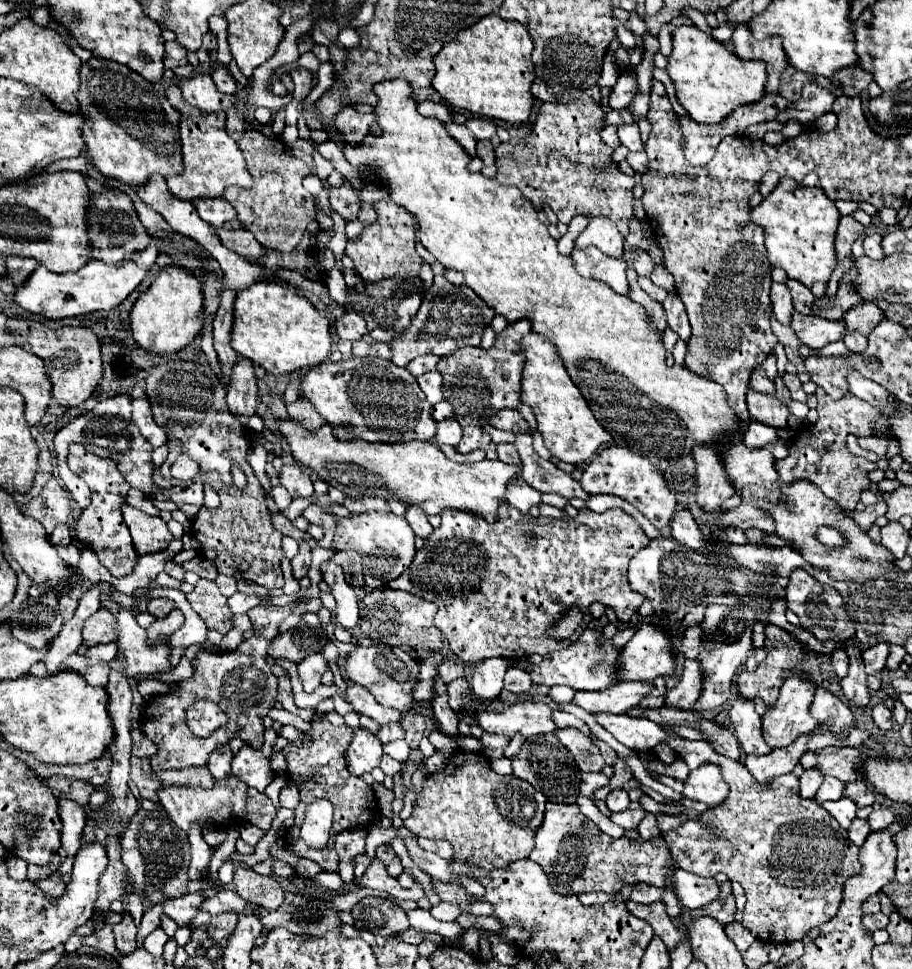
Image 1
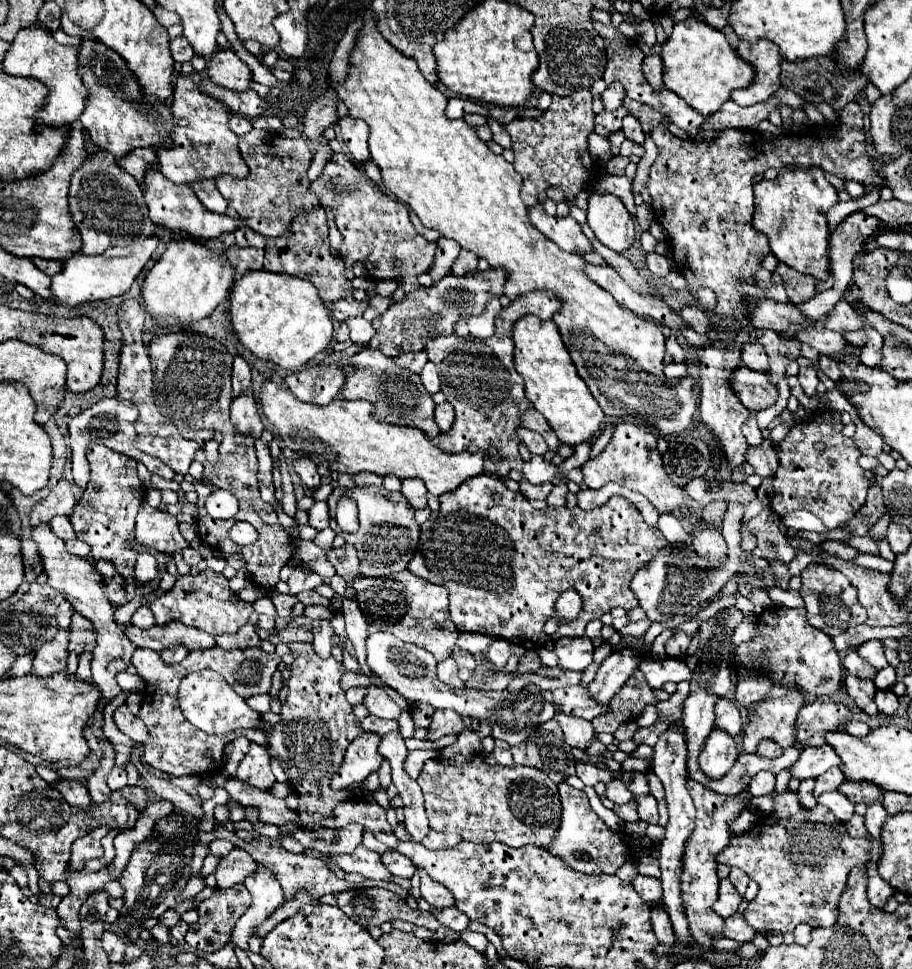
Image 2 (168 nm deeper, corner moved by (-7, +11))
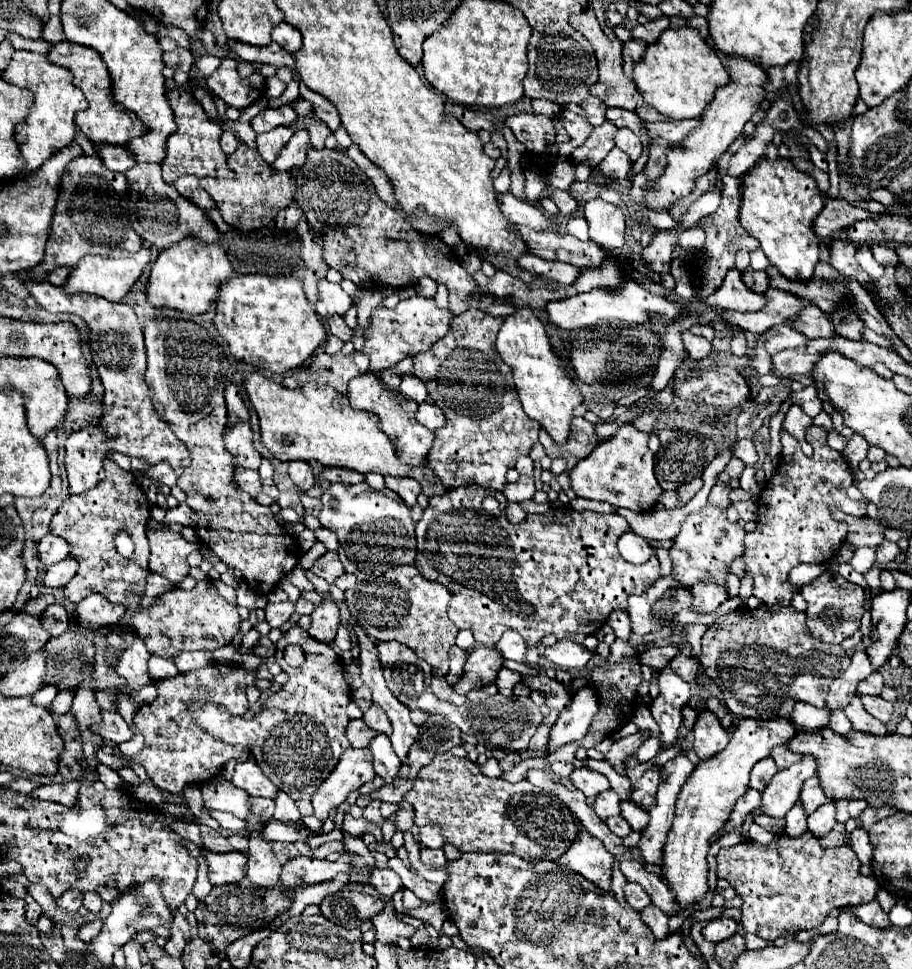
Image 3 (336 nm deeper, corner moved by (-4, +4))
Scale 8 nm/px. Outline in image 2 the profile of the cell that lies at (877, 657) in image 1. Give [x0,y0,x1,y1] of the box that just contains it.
[858,640,888,670]

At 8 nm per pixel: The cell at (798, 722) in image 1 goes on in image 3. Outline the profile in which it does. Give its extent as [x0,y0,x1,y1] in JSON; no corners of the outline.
[663,719,795,909]

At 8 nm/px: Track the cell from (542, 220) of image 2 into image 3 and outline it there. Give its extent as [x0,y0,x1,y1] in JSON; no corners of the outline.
[497,193,555,231]

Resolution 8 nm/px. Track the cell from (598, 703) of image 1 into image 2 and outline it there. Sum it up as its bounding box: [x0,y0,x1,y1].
[640,658,690,688]

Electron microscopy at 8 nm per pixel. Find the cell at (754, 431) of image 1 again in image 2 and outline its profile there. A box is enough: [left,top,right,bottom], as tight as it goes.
[742,414,762,446]

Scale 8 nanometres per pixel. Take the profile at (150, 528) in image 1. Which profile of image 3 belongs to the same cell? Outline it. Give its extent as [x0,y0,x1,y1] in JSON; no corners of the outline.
[147,529,199,583]

